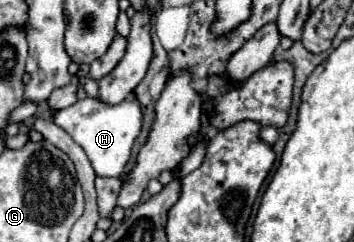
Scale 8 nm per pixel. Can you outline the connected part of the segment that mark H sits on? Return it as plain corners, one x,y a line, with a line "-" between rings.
86,97
82,101
76,101
72,107
56,111
52,121
64,131
68,131
68,135
72,135
72,139
84,149
96,175
100,177
120,177
120,173
124,171
124,165
130,159
132,143
138,137
142,127
140,105
134,97
128,97
118,105
106,105
98,99

